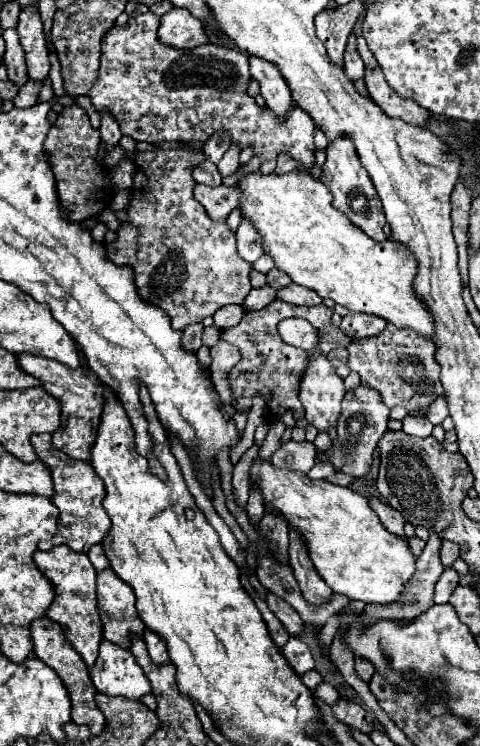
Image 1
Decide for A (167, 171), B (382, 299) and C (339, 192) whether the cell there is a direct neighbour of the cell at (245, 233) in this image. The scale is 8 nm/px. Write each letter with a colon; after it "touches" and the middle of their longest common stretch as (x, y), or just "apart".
A: touches (238, 254)
B: touches (256, 233)
C: apart

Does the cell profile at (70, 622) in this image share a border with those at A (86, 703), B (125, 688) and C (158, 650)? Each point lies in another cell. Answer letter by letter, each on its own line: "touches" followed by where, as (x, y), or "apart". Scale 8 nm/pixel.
A: touches (68, 639)
B: touches (97, 655)
C: apart

